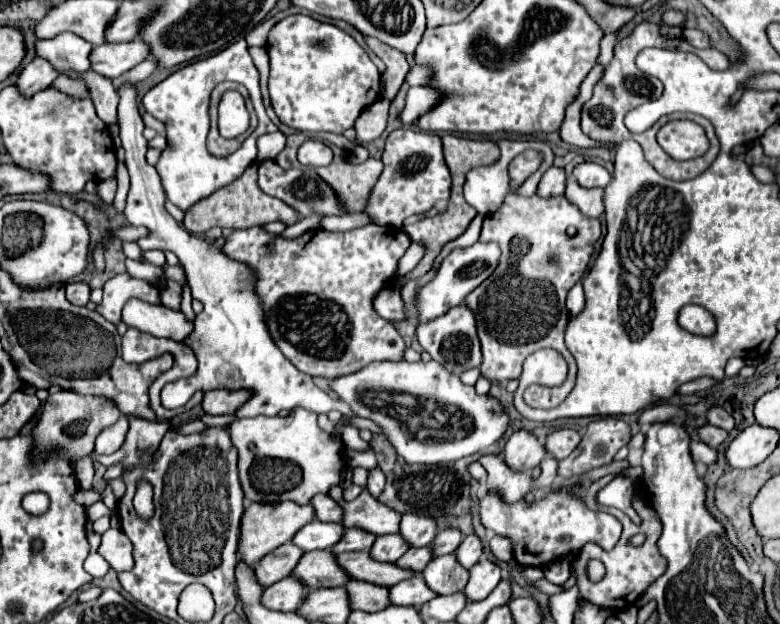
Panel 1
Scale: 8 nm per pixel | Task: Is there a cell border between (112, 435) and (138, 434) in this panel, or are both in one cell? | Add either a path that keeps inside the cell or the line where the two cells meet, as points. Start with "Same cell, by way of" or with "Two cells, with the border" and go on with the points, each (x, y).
Two cells, with the border (94, 450), (100, 455), (111, 455), (119, 450), (119, 448), (122, 448), (130, 426), (128, 417)

